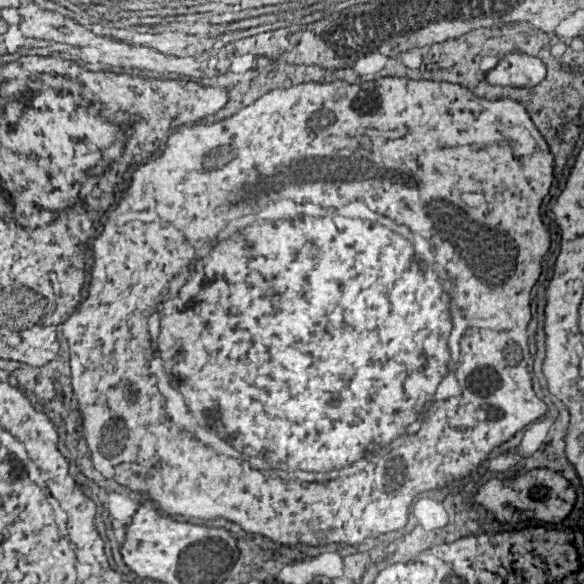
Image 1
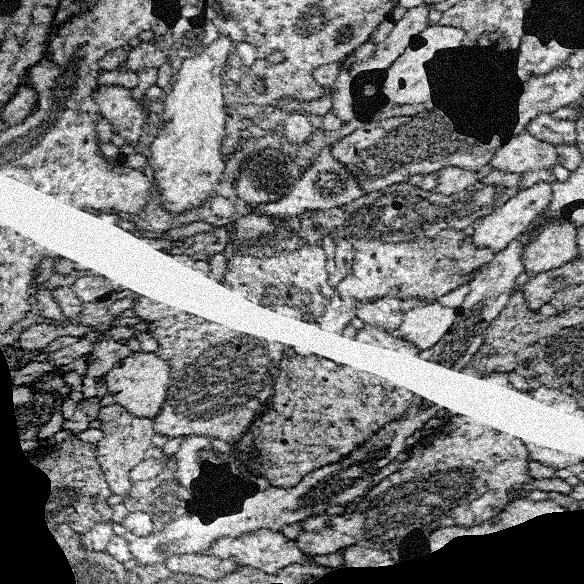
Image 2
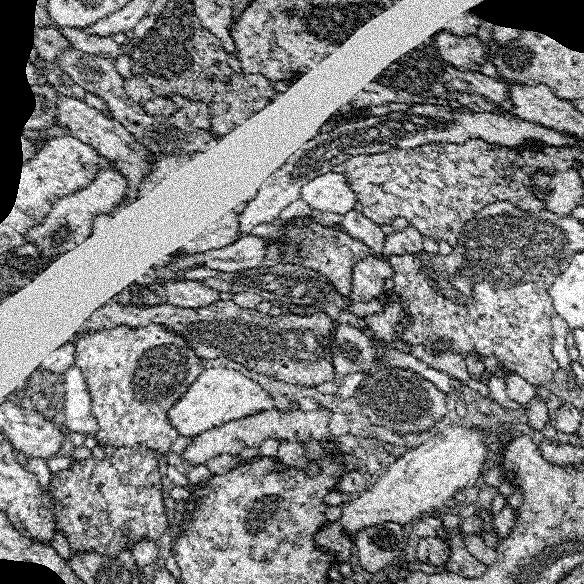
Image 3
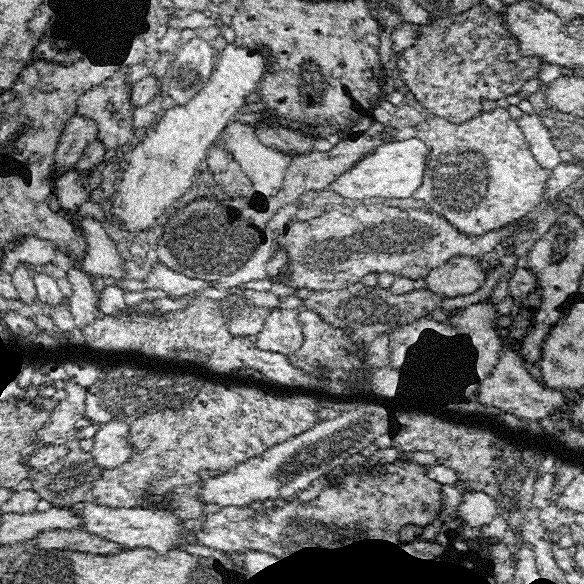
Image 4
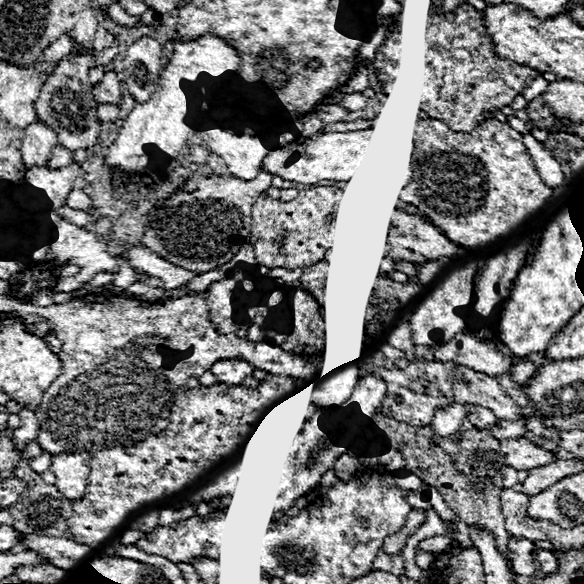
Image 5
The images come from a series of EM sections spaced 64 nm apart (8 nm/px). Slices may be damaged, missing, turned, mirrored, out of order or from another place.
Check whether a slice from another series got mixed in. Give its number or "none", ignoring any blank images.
1

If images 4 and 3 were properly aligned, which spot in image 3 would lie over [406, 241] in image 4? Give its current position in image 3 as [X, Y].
[235, 332]

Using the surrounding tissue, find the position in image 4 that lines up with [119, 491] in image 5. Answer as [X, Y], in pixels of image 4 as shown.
[151, 449]

